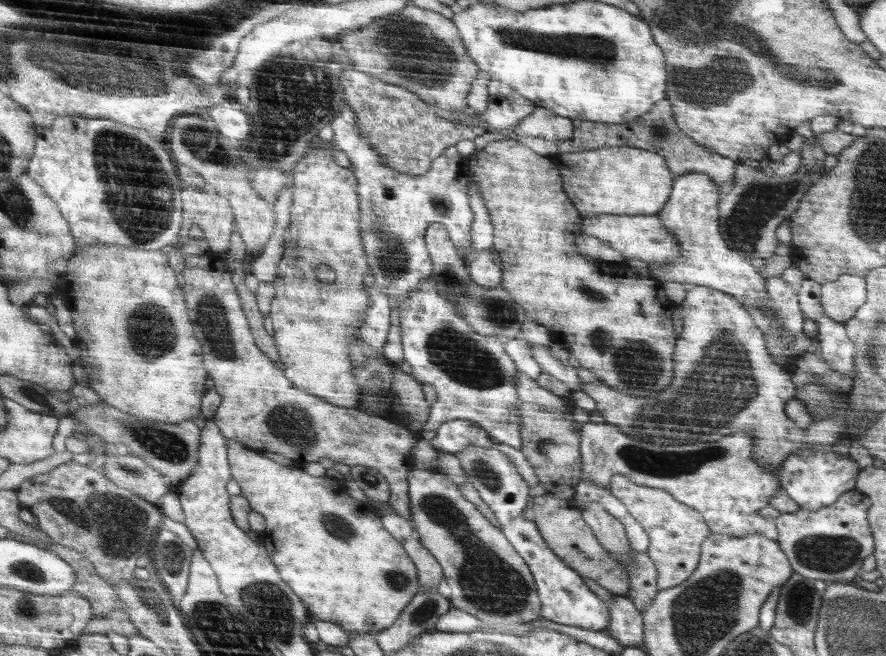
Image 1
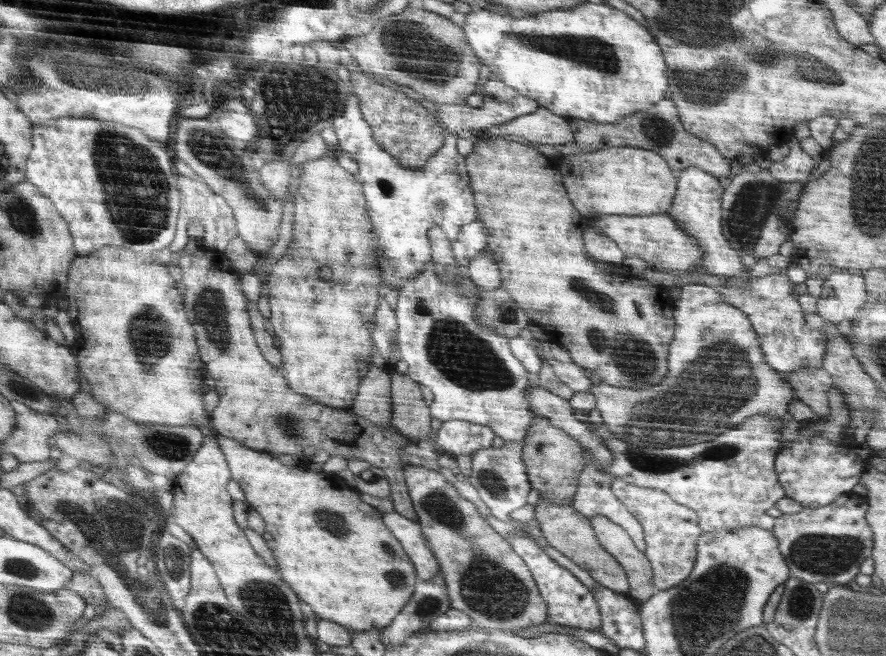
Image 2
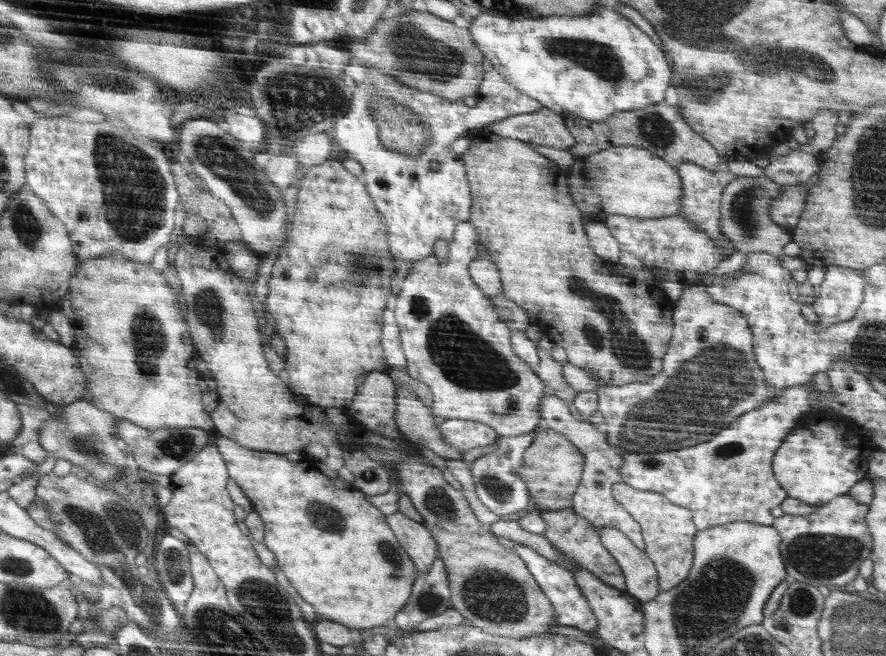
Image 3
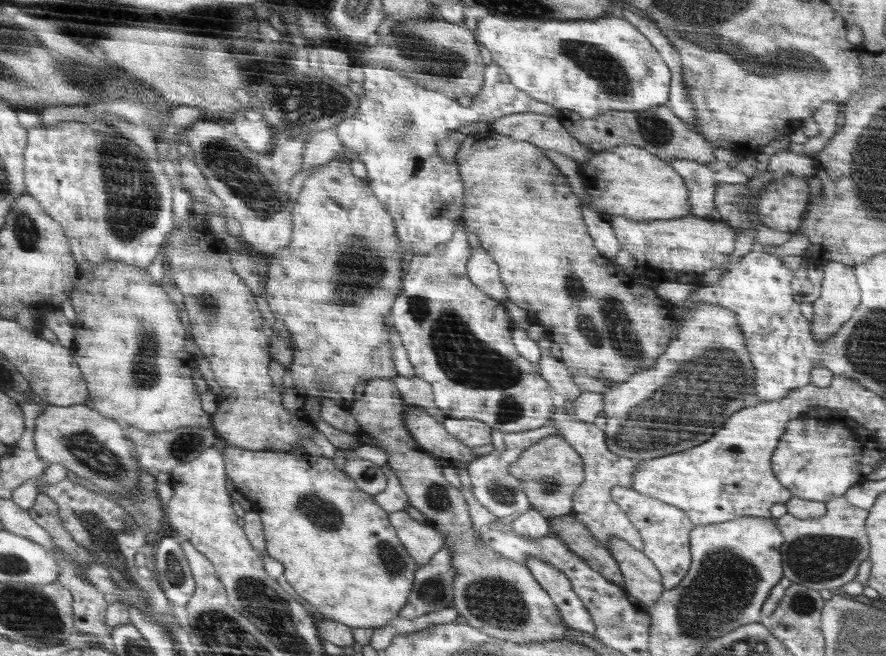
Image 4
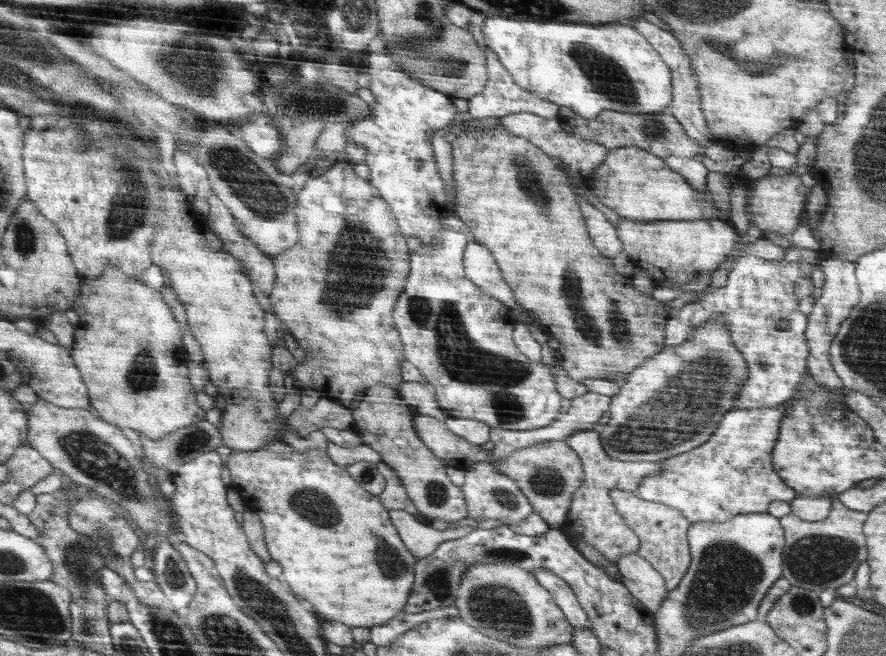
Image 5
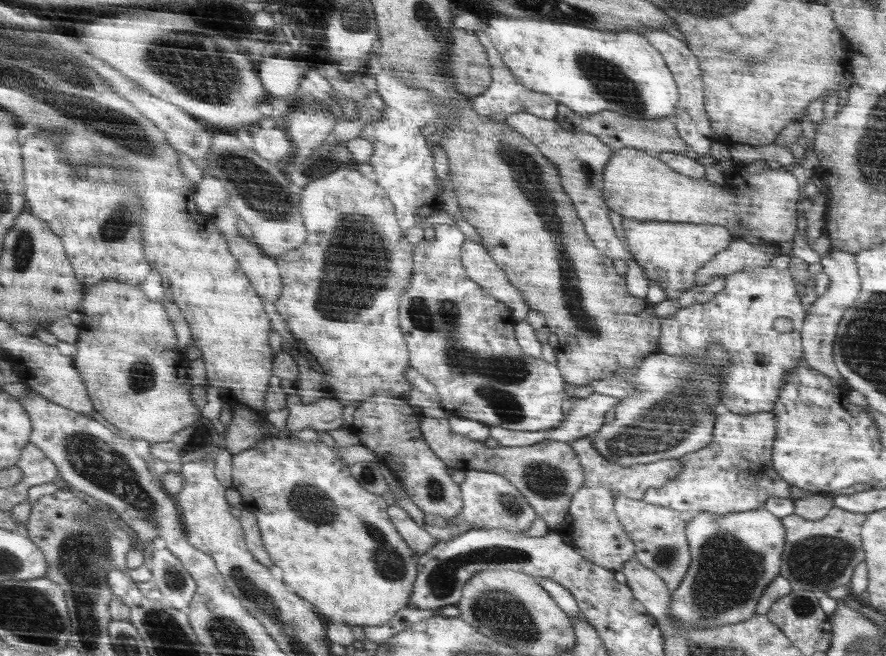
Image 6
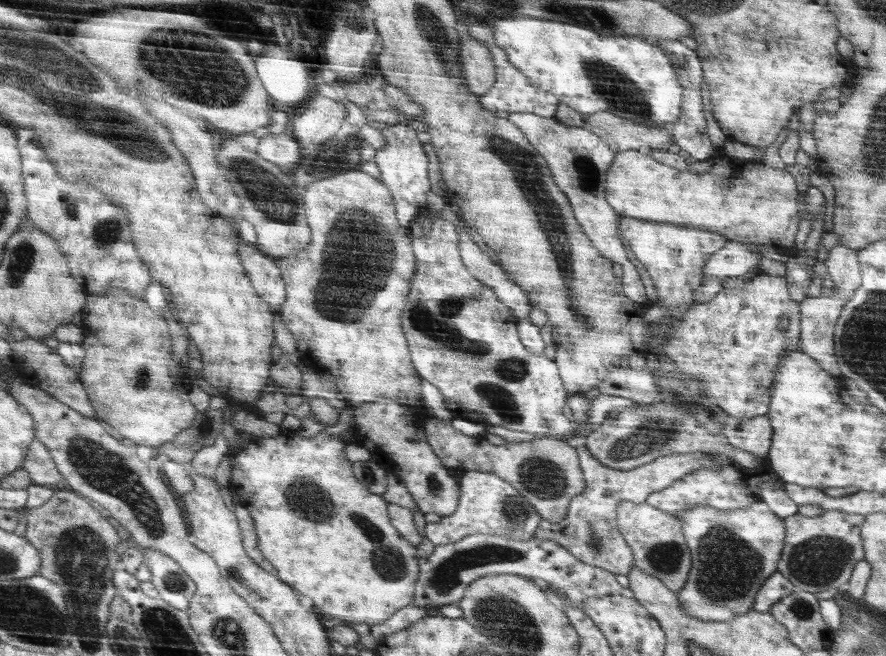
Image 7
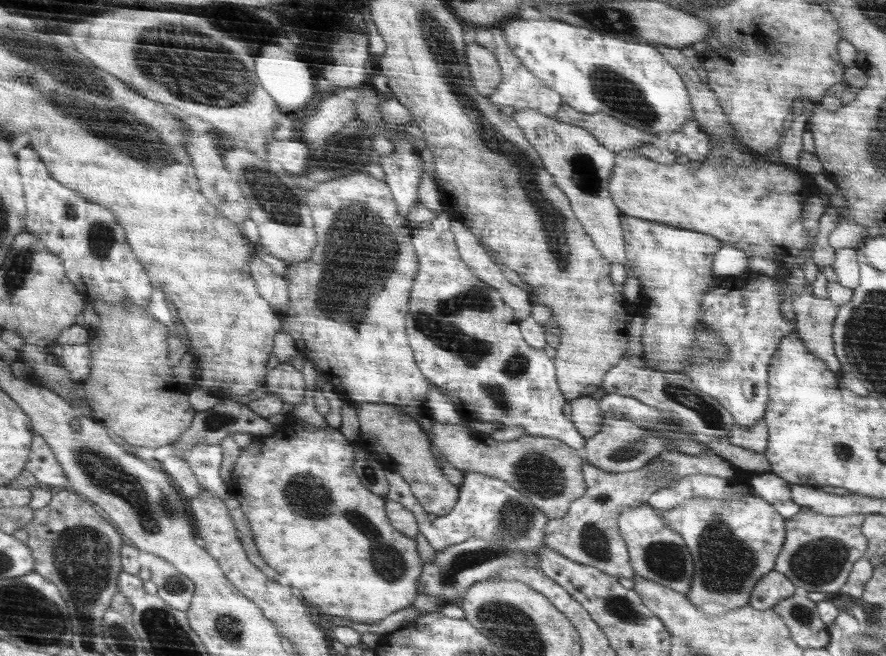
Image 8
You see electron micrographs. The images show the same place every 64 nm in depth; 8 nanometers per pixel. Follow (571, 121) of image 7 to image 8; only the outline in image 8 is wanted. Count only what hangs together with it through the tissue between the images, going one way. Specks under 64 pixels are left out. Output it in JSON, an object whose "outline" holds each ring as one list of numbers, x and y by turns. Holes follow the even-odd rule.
{"outline":[[562,103,554,116,560,122,574,125,594,135,608,150,619,153,627,148,649,144,659,134,640,130,606,113,584,114]]}

